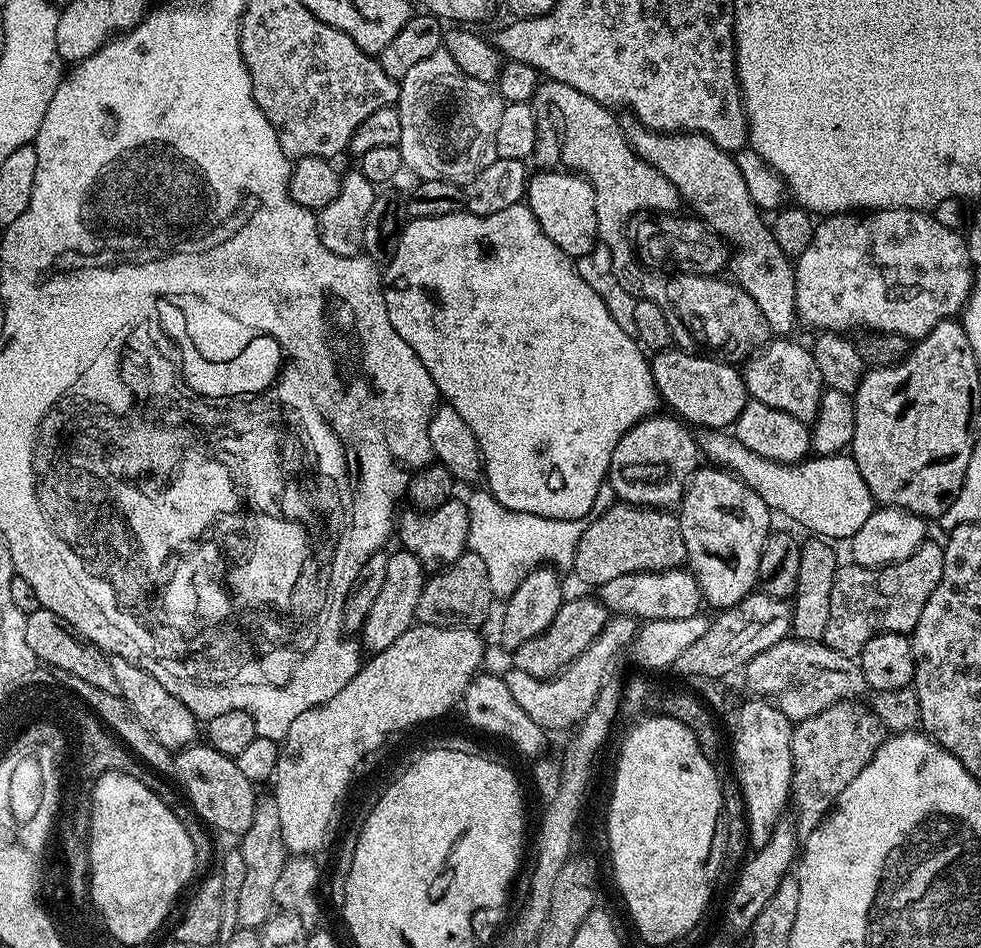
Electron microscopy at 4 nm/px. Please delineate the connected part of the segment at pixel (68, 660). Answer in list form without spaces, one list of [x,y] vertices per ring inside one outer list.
[[[39,608],[25,615],[26,646],[36,655],[41,665],[49,664],[60,672],[72,676],[73,681],[85,680],[98,690],[118,693],[118,681],[114,678],[114,670],[110,670],[110,659],[94,644],[76,635],[64,621],[45,608]]]

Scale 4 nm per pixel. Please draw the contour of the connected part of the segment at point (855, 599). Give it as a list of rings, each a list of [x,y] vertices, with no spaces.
[[[925,542],[910,558],[884,568],[863,568],[851,562],[837,567],[834,590],[830,590],[830,622],[823,643],[843,656],[859,657],[862,646],[883,632],[911,634],[922,618],[922,606],[942,578],[944,550],[939,543]]]

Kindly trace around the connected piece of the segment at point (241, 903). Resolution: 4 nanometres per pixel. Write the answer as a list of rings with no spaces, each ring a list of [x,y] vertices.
[[[265,798],[257,803],[254,818],[250,822],[250,830],[244,832],[239,844],[240,857],[242,862],[246,862],[246,878],[242,881],[242,890],[238,890],[236,923],[241,928],[259,930],[274,915],[274,886],[278,882],[278,874],[282,874],[286,863],[282,825],[275,800]]]

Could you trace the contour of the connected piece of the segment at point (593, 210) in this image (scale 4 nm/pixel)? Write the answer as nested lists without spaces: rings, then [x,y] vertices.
[[[540,170],[527,181],[526,203],[538,218],[538,226],[568,256],[577,258],[590,252],[598,243],[598,205],[592,183],[571,170]]]

